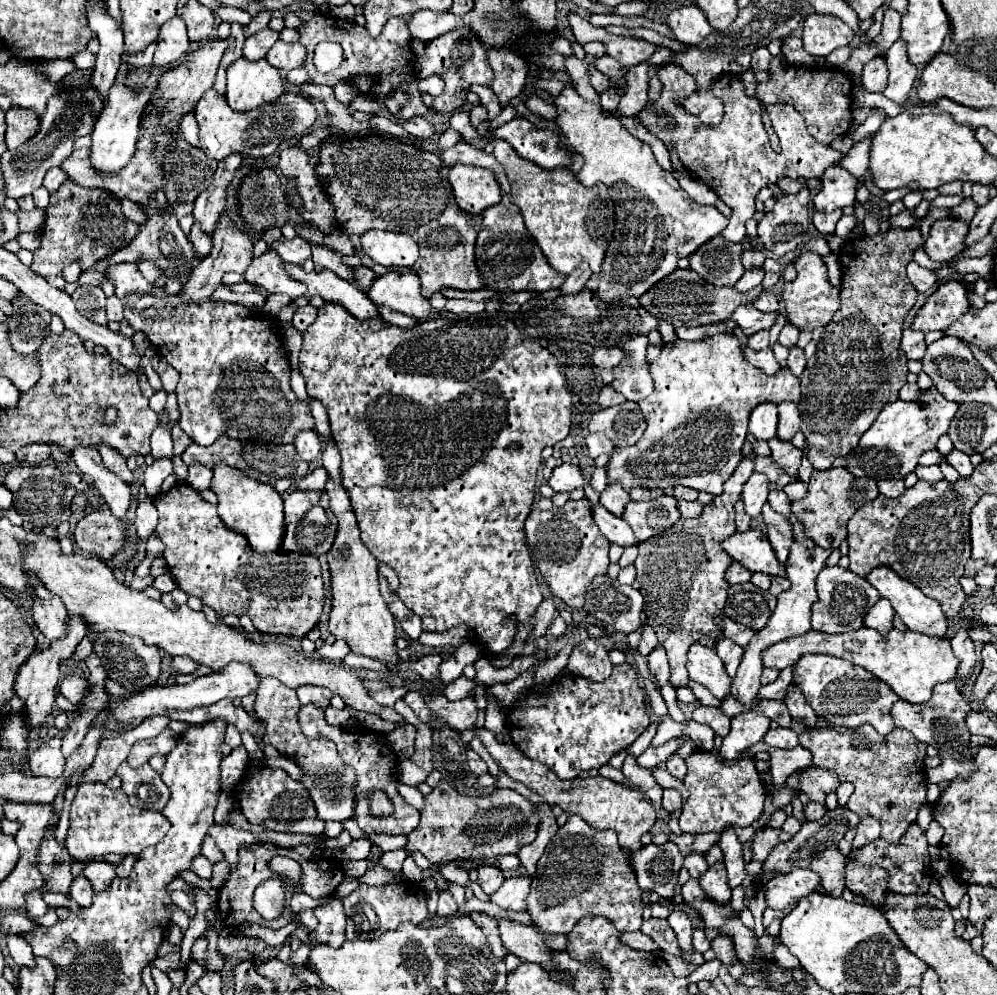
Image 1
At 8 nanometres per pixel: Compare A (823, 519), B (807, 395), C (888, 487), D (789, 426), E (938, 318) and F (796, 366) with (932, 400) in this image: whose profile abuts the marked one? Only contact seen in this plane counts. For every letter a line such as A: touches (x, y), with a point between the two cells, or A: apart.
A: touches (860, 476)
B: touches (872, 424)
C: touches (891, 477)
D: apart
E: apart
F: apart

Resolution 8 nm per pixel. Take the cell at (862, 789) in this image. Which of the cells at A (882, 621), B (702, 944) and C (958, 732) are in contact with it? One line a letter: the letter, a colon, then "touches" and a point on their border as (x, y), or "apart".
A: apart
B: apart
C: touches (912, 734)

